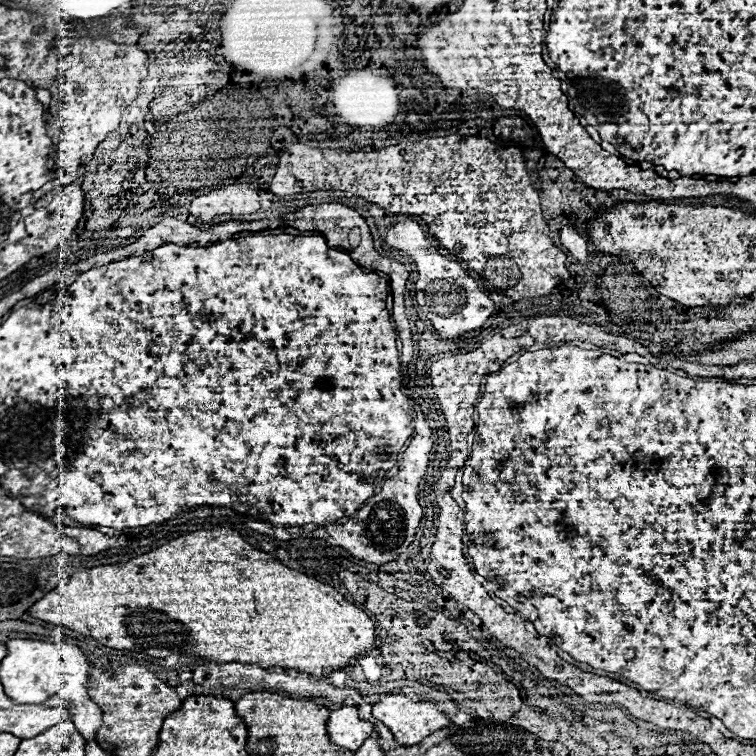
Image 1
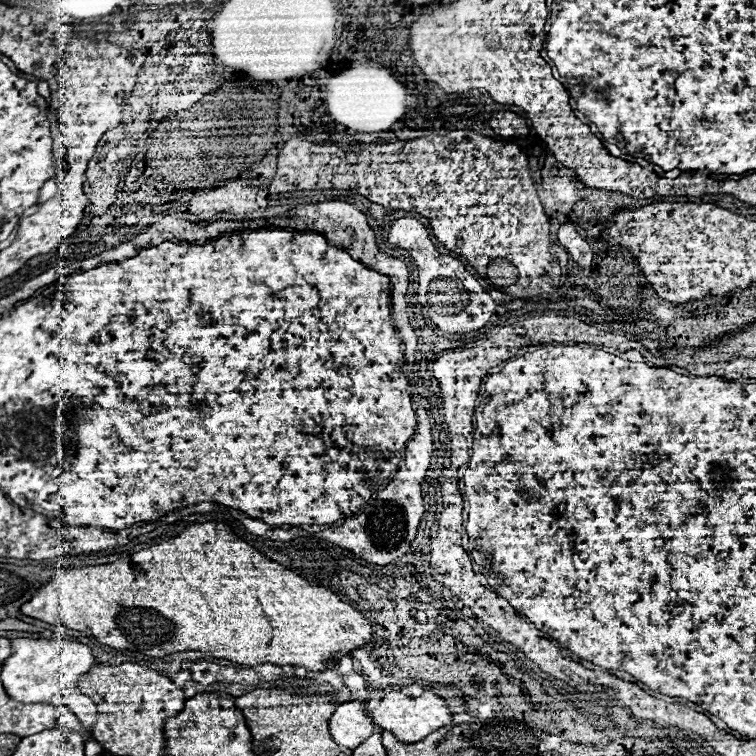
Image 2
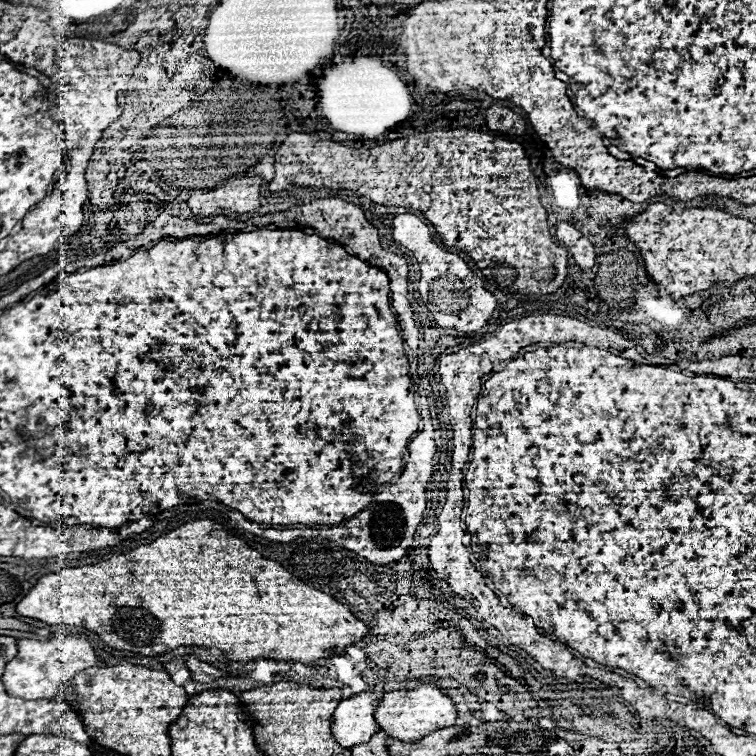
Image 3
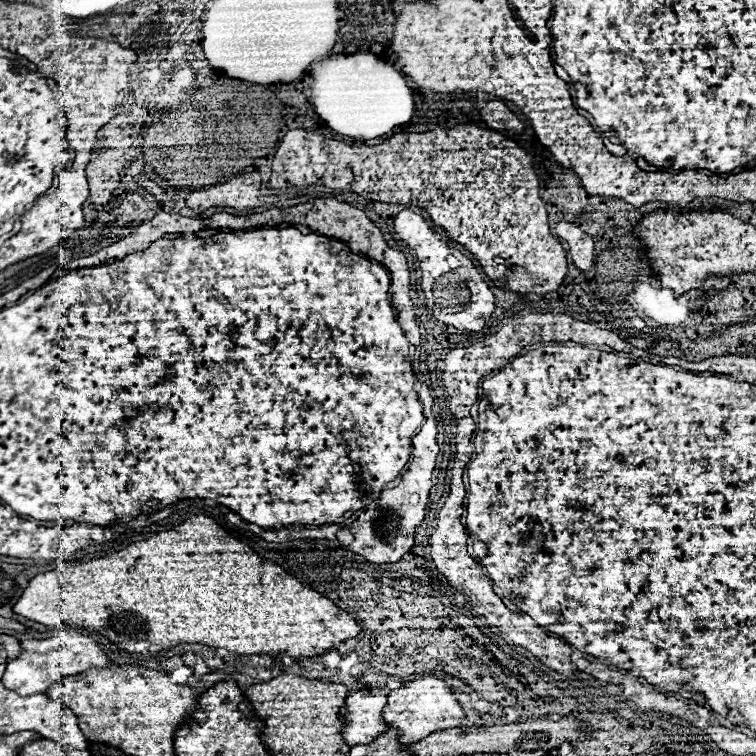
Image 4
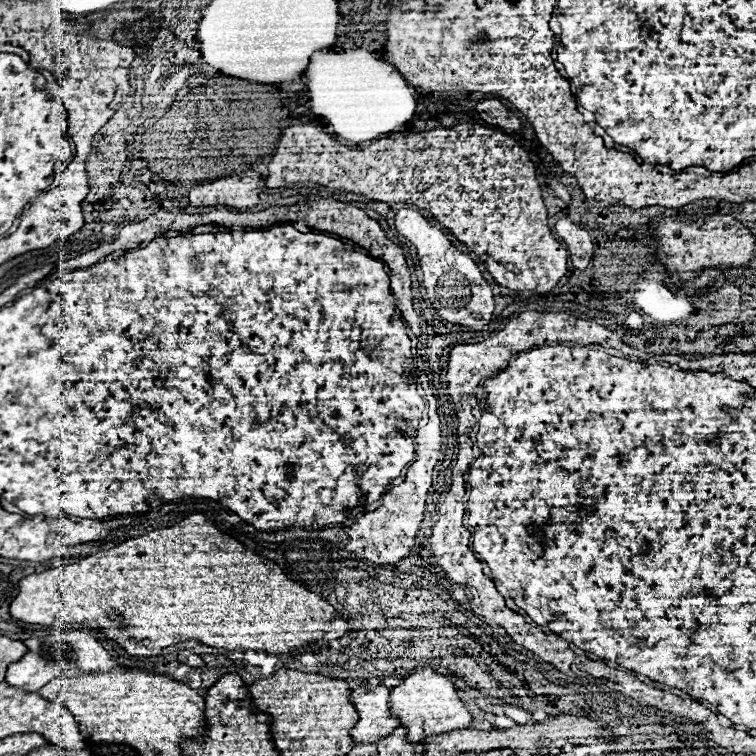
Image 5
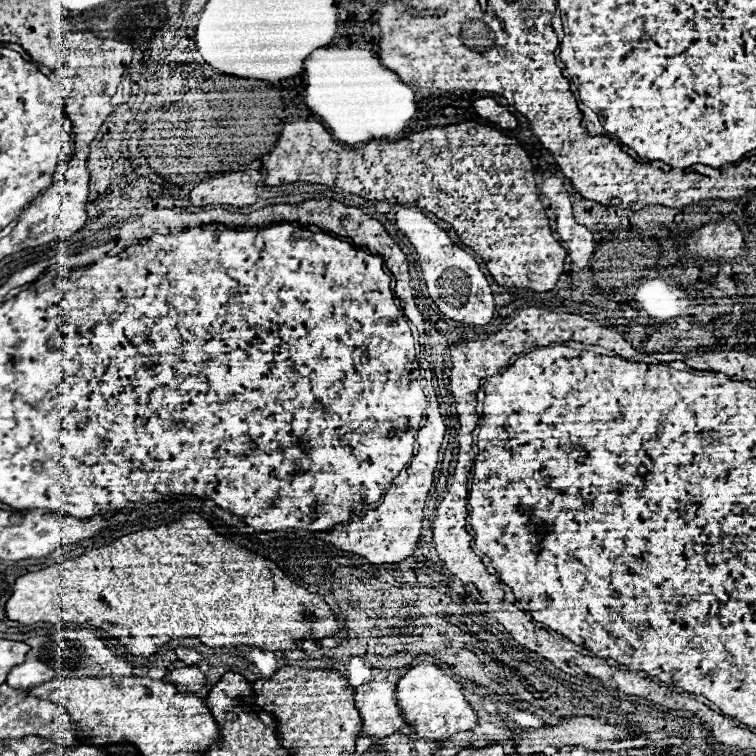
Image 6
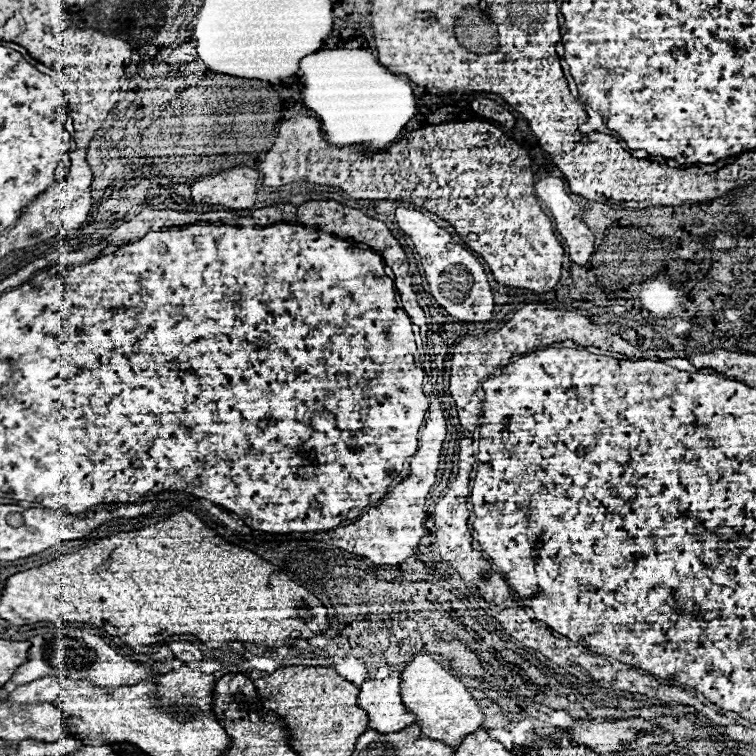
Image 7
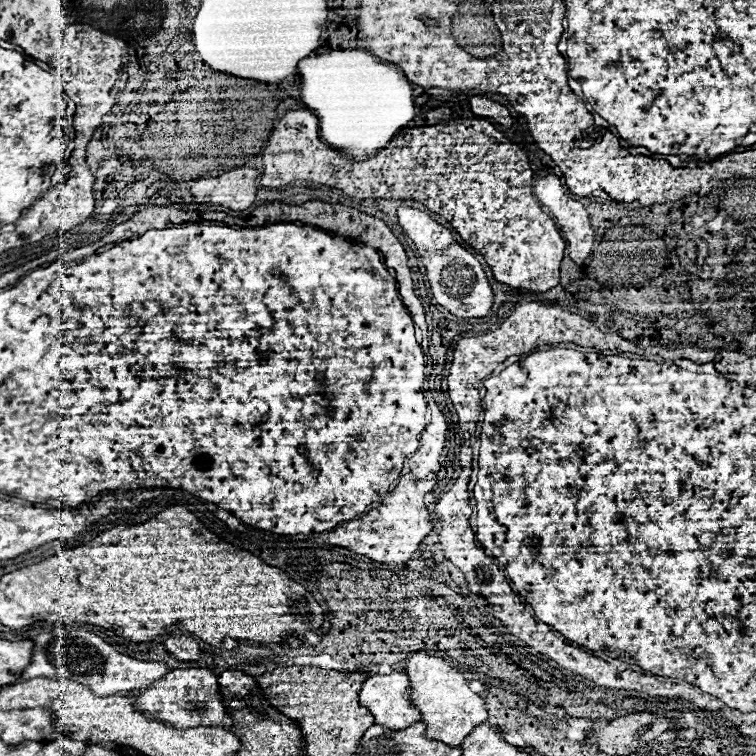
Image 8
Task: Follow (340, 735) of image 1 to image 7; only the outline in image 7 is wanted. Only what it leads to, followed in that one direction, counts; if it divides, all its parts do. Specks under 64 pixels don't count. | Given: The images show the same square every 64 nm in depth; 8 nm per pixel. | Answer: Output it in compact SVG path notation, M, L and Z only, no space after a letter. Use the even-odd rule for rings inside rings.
M388 676L384 680L372 680L372 678L366 680L358 692L358 706L362 710L366 710L366 714L368 714L368 730L392 734L392 732L398 732L398 730L414 724L414 714L406 710L406 706L402 704L402 698L400 698L400 678Z

